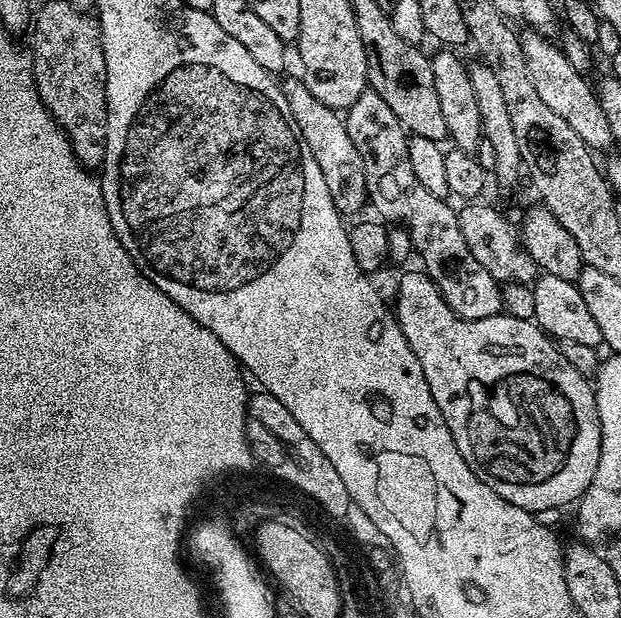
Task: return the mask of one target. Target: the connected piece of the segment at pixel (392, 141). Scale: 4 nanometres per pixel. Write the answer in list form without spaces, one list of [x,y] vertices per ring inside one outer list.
[[[369,87],[362,95],[358,95],[358,99],[354,99],[343,118],[346,131],[350,131],[350,139],[354,139],[354,147],[358,147],[358,155],[362,155],[362,167],[366,167],[366,191],[371,208],[376,208],[385,217],[380,216],[385,222],[399,223],[407,229],[415,252],[418,257],[420,253],[421,259],[424,260],[423,272],[436,284],[442,299],[446,299],[448,306],[462,319],[486,319],[501,313],[504,309],[501,282],[496,281],[494,275],[490,275],[490,271],[486,271],[486,267],[482,267],[482,263],[474,259],[470,247],[466,247],[466,239],[462,239],[459,212],[455,208],[452,210],[445,198],[426,191],[426,187],[422,187],[422,183],[414,175],[408,150],[410,134],[402,127],[402,123],[398,123],[398,115],[390,111],[386,99],[382,99],[382,95],[378,95]]]

